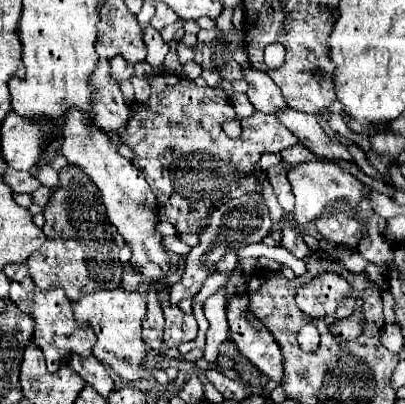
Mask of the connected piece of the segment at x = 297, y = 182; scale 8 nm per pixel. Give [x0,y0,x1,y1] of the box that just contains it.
[285,162,369,226]

